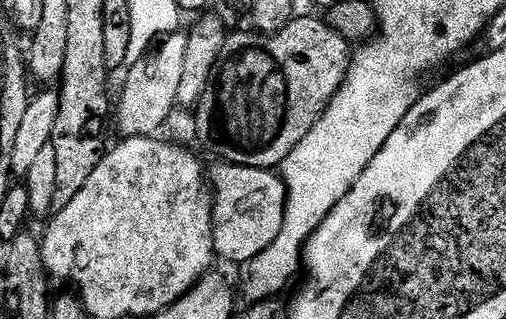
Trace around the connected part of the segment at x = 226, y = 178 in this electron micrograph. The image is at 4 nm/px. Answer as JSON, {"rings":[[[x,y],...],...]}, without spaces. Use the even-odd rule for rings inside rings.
{"rings":[[[224,161],[218,162],[218,167],[211,171],[211,190],[213,192],[213,249],[218,260],[226,259],[229,263],[240,265],[251,261],[251,257],[259,257],[259,253],[263,253],[263,249],[267,249],[267,245],[271,245],[275,241],[275,237],[279,237],[279,229],[283,229],[283,217],[285,216],[285,180],[280,174],[274,173],[272,170],[263,167],[234,167],[231,163]]]}

